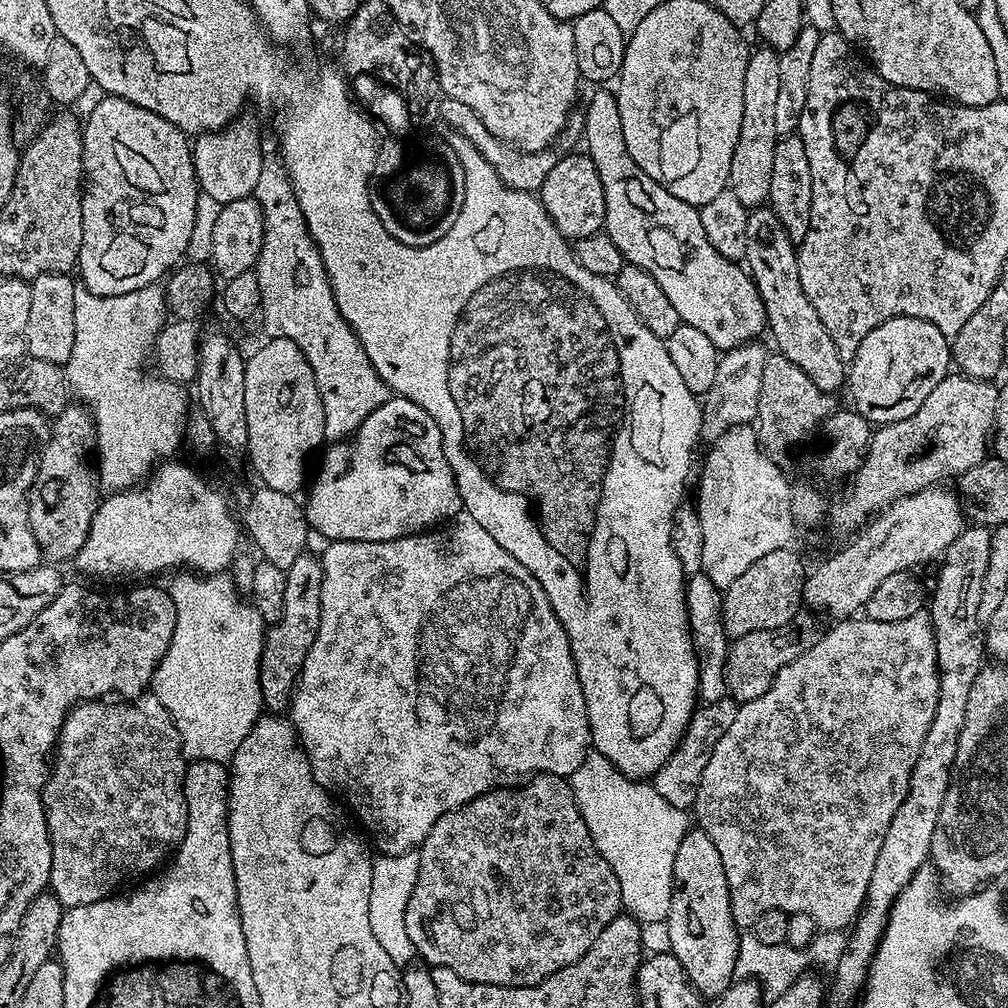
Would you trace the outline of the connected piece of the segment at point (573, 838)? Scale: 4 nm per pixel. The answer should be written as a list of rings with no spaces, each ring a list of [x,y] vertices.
[[[545,772],[527,777],[523,782],[506,788],[495,788],[493,792],[482,794],[460,808],[450,810],[434,822],[434,830],[426,834],[418,849],[418,882],[414,882],[414,894],[410,894],[410,903],[406,906],[406,930],[410,933],[410,942],[416,947],[416,956],[425,965],[449,968],[458,974],[458,978],[475,984],[506,986],[507,988],[529,988],[542,983],[558,970],[578,962],[594,946],[598,934],[610,926],[615,916],[621,915],[622,905],[618,878],[600,856],[591,840],[584,815],[575,804],[569,781],[563,776],[551,776]]]

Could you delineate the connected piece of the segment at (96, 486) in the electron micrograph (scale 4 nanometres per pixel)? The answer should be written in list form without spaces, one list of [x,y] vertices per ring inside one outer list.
[[[69,402],[51,421],[50,427],[52,437],[44,445],[36,477],[28,491],[28,521],[40,547],[41,557],[53,565],[60,566],[63,560],[75,561],[78,550],[82,550],[86,536],[90,534],[90,522],[94,522],[94,514],[102,499],[102,489],[98,468],[94,463],[96,424],[92,421],[91,411],[79,402]]]

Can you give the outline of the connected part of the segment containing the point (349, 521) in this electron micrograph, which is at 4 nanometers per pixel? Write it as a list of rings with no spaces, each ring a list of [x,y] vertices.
[[[393,395],[362,422],[350,443],[352,445],[348,442],[333,443],[329,447],[332,449],[320,460],[320,473],[312,484],[312,493],[306,499],[306,515],[315,535],[317,532],[325,536],[328,542],[390,542],[435,529],[460,515],[460,491],[450,470],[450,462],[446,462],[444,457],[438,422],[434,422],[422,406],[410,402],[405,396]]]

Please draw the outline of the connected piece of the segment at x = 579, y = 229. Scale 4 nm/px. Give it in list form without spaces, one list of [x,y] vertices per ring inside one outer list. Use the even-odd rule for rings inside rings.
[[[564,154],[557,159],[554,170],[542,182],[538,199],[550,214],[550,222],[558,229],[564,239],[575,242],[582,238],[590,238],[590,234],[601,231],[606,218],[606,198],[602,194],[602,178],[598,178],[598,170],[594,170],[594,162],[590,162],[587,154]]]

